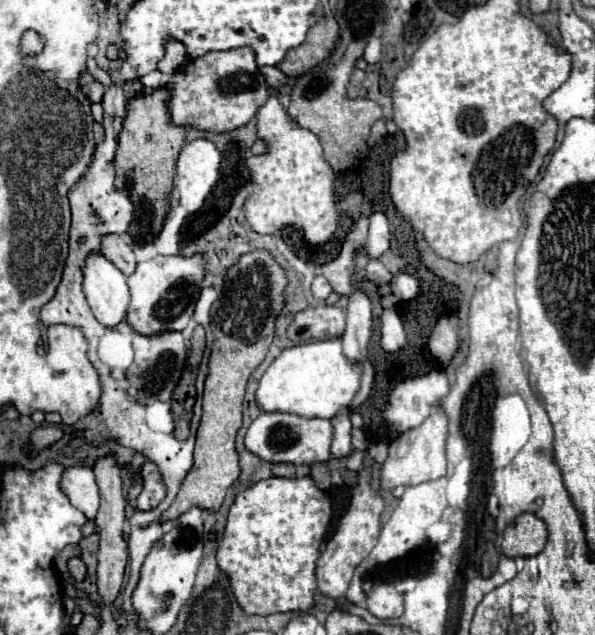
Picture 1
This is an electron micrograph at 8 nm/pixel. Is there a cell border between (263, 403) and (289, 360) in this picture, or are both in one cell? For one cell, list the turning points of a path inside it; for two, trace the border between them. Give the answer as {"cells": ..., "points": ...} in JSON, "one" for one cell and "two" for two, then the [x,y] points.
{"cells":"one","points":[[276,382]]}

